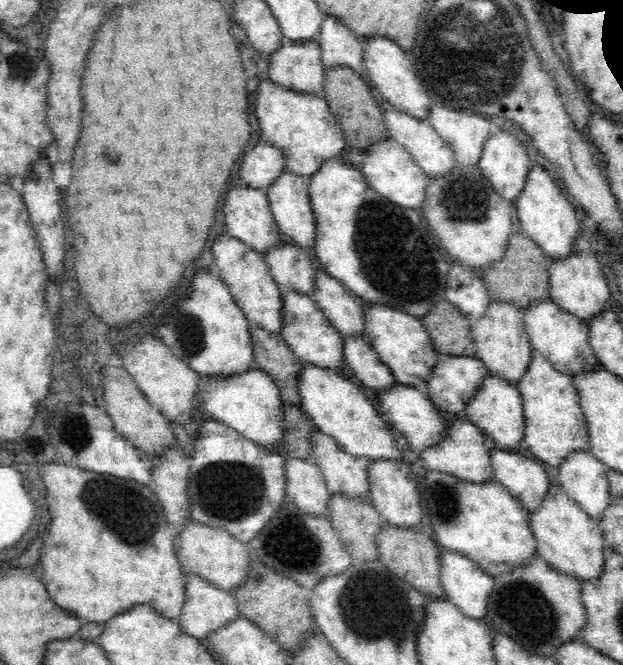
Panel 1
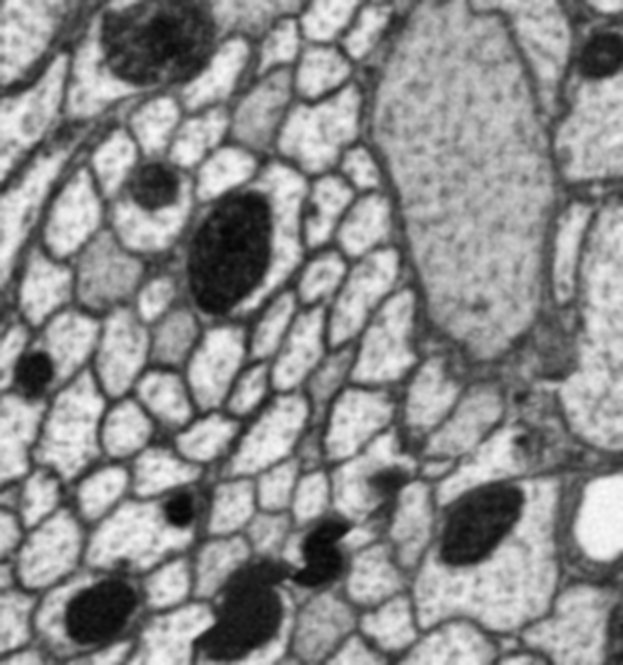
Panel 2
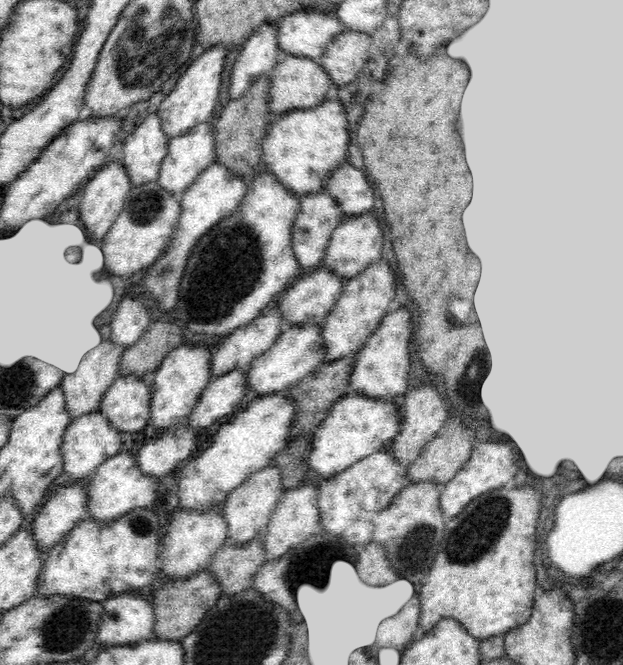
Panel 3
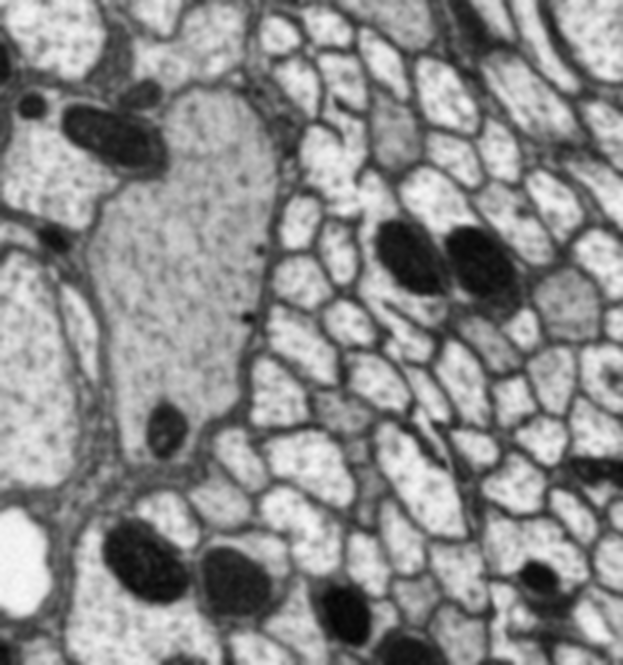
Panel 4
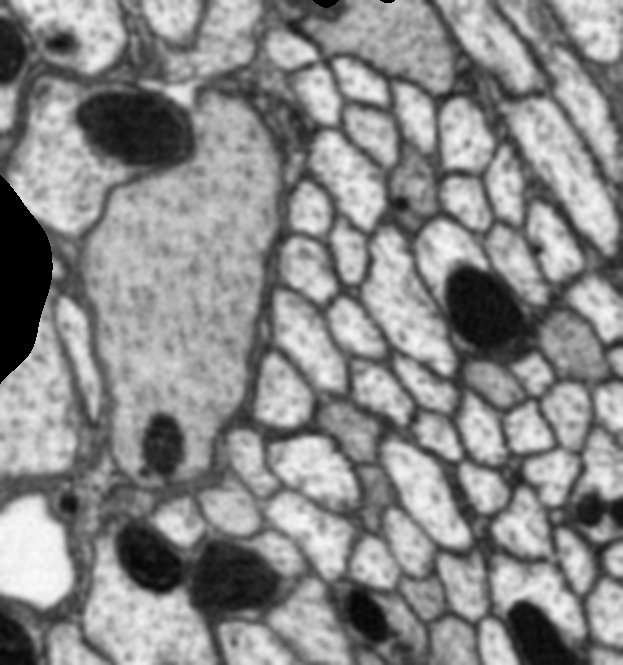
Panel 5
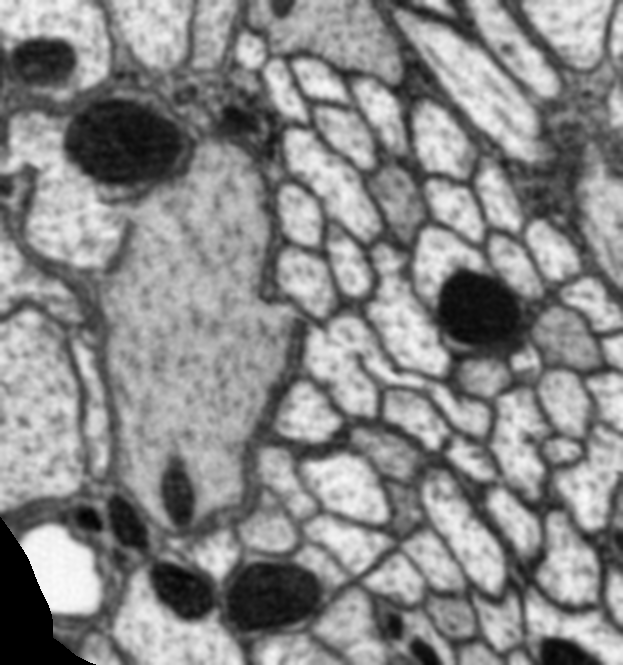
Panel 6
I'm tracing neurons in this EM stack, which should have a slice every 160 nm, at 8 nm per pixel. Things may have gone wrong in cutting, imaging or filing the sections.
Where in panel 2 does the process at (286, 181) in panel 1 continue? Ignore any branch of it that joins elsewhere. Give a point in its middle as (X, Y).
(331, 195)

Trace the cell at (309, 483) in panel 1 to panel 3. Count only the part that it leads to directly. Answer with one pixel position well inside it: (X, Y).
(297, 516)

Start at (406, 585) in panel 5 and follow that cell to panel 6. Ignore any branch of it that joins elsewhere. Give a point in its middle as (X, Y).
(454, 618)

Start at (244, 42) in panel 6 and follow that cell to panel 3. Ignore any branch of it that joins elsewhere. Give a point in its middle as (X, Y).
(363, 13)

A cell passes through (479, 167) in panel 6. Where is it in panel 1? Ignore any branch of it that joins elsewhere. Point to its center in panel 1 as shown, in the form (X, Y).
(466, 133)

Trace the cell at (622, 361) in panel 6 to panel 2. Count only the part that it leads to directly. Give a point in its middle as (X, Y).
(44, 285)

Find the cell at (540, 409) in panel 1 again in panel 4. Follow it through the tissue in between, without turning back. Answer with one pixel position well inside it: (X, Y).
(603, 462)

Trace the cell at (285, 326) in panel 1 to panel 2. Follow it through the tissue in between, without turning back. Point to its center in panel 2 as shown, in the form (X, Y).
(303, 347)

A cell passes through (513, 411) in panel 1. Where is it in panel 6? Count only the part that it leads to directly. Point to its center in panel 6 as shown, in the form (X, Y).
(588, 489)

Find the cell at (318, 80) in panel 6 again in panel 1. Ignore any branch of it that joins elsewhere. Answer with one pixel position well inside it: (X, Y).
(299, 15)

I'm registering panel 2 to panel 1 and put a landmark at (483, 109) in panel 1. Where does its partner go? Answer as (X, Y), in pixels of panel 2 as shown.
(145, 90)

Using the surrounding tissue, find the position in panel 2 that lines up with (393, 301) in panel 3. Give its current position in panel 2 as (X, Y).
(382, 299)

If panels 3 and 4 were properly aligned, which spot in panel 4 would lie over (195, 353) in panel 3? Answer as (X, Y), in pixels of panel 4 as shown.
(428, 325)

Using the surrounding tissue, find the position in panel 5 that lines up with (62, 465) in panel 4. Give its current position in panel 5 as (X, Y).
(63, 439)

